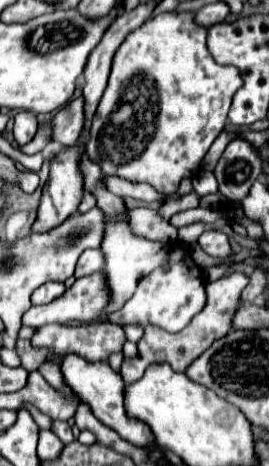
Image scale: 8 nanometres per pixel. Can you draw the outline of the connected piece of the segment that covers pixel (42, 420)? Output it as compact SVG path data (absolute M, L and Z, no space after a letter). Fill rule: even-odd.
M23 403L23 405L21 405L21 409L27 409L27 411L31 413L31 417L37 421L37 425L39 425L41 429L51 429L51 419L49 419L47 415L43 415L41 411L35 411L35 407L33 407L33 405Z

